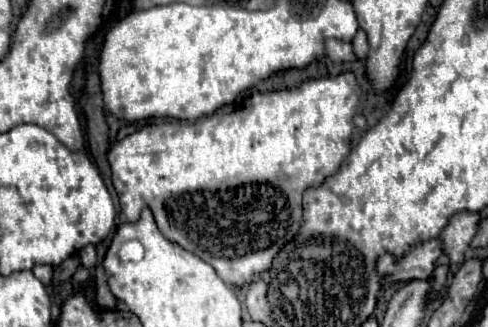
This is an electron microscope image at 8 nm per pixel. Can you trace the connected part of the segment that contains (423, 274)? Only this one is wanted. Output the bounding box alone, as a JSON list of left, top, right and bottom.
[377,239,443,283]

